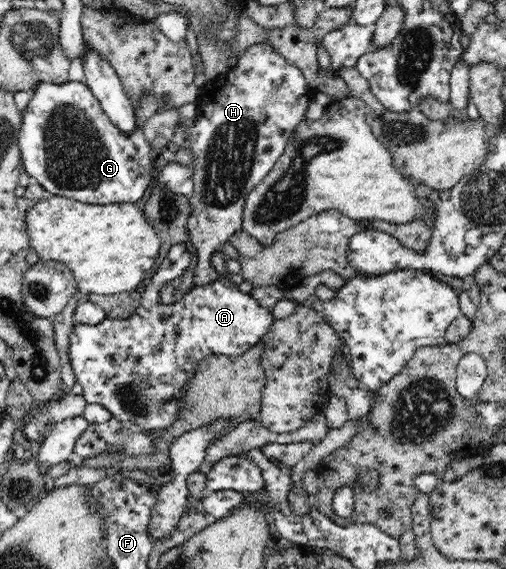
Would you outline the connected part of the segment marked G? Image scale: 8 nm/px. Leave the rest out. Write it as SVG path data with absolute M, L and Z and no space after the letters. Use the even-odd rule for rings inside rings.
M68 81L60 84L40 82L40 84L33 89L33 96L29 100L27 108L22 112L23 120L17 144L21 154L21 162L23 163L24 172L28 173L32 178L35 178L38 181L38 184L43 186L44 190L48 190L48 192L51 192L53 195L73 198L84 204L107 205L112 203L138 202L138 200L144 196L144 192L146 192L148 185L152 182L151 172L153 168L153 157L151 156L152 147L148 145L149 143L145 138L143 127L148 118L159 112L159 100L152 94L148 94L148 96L144 96L144 98L140 99L140 106L135 106L134 112L136 112L136 118L138 120L136 132L134 132L134 134L125 134L110 121L110 118L108 118L104 113L104 110L101 108L99 100L94 97L94 94L88 85L77 81Z

